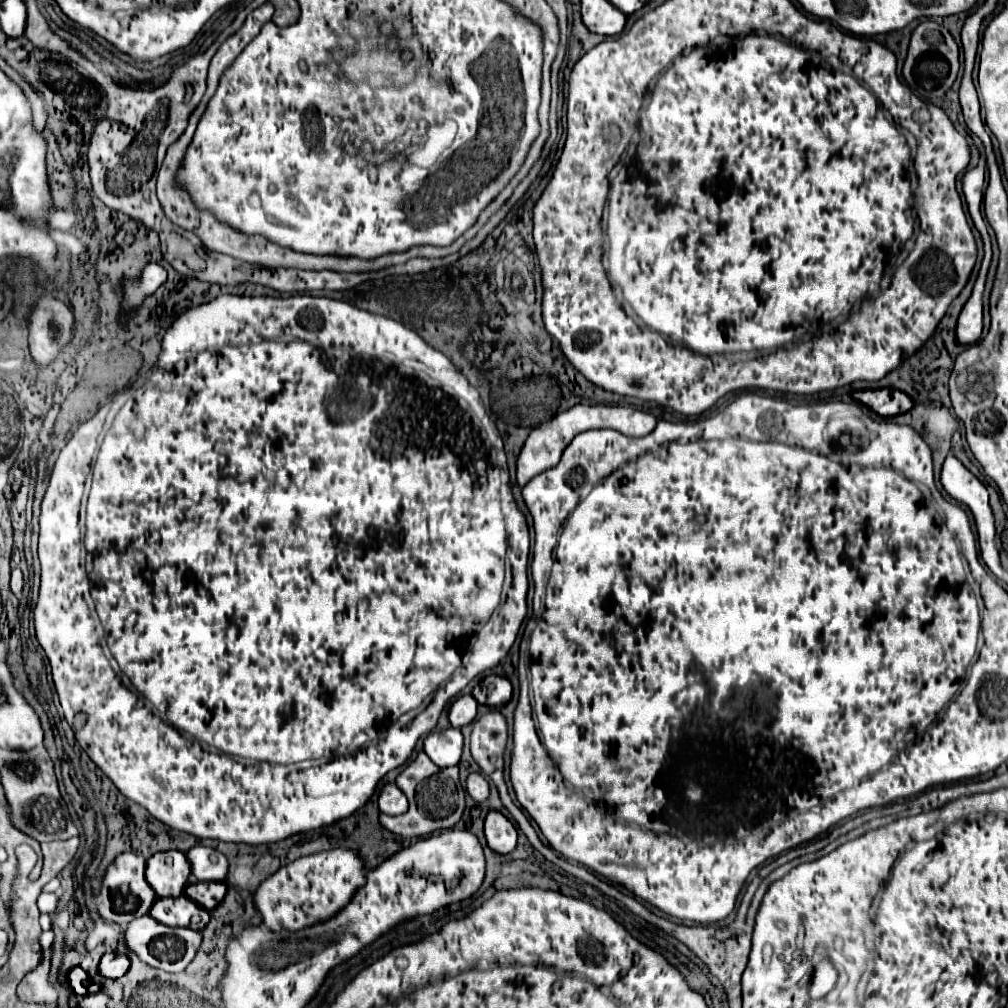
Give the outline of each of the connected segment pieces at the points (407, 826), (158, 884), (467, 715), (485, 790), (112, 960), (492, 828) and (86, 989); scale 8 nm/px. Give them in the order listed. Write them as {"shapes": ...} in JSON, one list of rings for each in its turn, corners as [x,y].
{"shapes":[[[[423,751],[411,761],[395,779],[397,787],[405,793],[409,799],[409,809],[403,815],[389,817],[379,813],[379,823],[389,829],[391,833],[403,835],[403,837],[423,837],[441,829],[451,829],[465,811],[465,791],[459,783],[457,767],[437,767]]],[[[163,851],[147,861],[145,877],[157,897],[179,897],[183,895],[189,873],[189,861],[181,851]]],[[[461,695],[449,707],[449,721],[453,727],[463,727],[475,719],[475,713],[477,701],[473,699],[473,695]]],[[[471,773],[471,775],[467,777],[467,793],[469,793],[477,803],[481,803],[481,801],[485,801],[485,799],[489,797],[489,785],[487,785],[487,781],[483,779],[483,775]]],[[[107,953],[99,963],[99,975],[107,979],[119,979],[127,973],[127,969],[129,969],[129,959],[119,953]]],[[[489,811],[485,819],[485,837],[491,851],[507,855],[517,847],[517,829],[499,811]]],[[[73,967],[69,973],[67,973],[67,981],[69,981],[69,987],[73,989],[73,993],[77,997],[85,997],[87,993],[97,993],[99,991],[99,985],[93,983],[85,971],[81,967]]]]}

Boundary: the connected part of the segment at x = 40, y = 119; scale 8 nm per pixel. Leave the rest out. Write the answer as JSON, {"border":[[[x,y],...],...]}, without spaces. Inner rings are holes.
{"border":[[[33,89],[29,93],[25,93],[25,97],[31,103],[31,111],[33,111],[33,117],[35,117],[35,127],[39,131],[43,131],[43,123],[45,123],[45,117],[47,117],[45,109],[43,109],[43,99],[39,99]]]}

